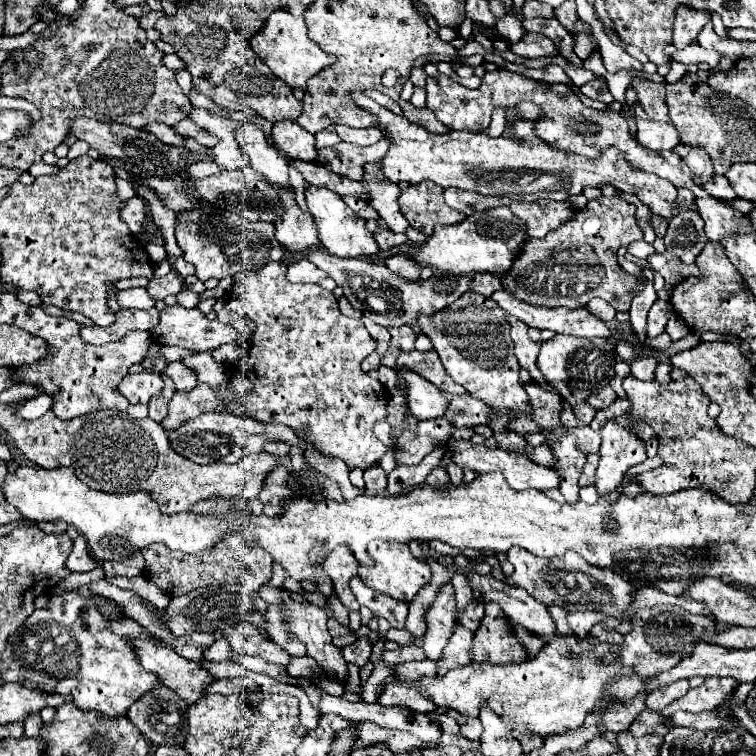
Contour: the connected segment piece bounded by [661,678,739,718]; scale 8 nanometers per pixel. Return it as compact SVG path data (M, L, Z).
M707 678L703 686L691 688L683 698L671 702L667 708L663 708L661 716L671 716L677 710L685 712L703 712L721 706L739 686L737 680L731 678Z

